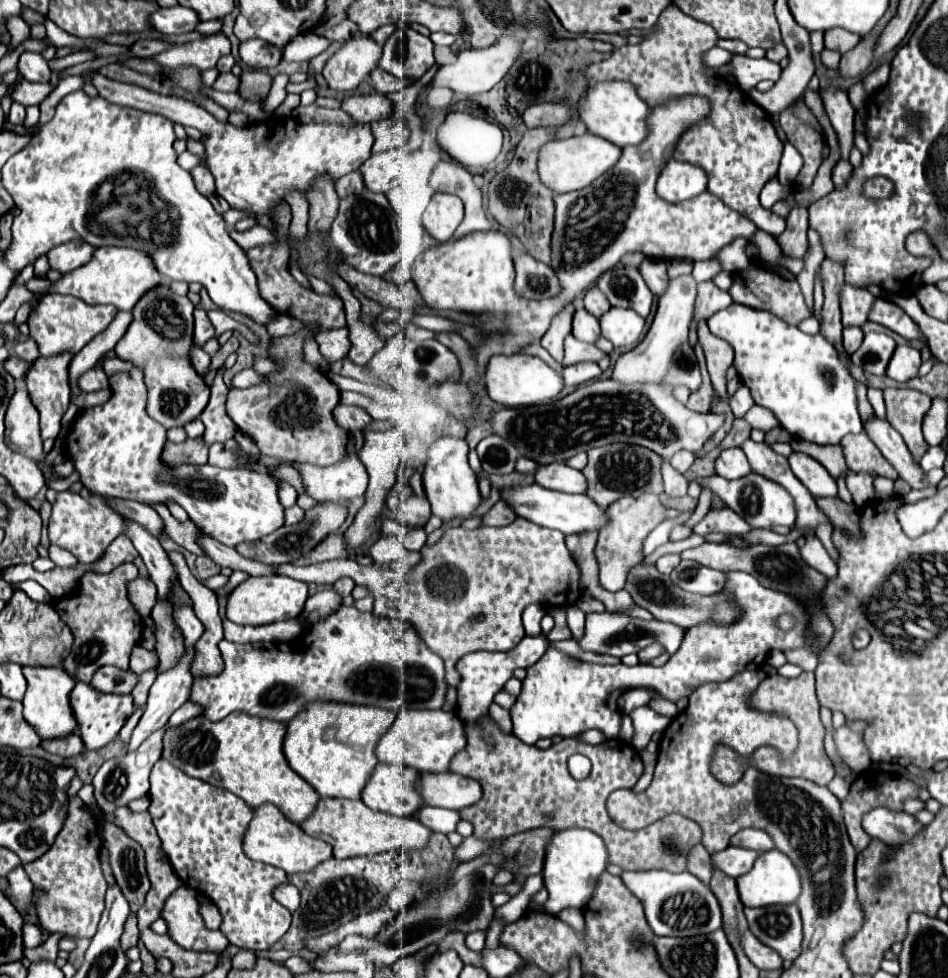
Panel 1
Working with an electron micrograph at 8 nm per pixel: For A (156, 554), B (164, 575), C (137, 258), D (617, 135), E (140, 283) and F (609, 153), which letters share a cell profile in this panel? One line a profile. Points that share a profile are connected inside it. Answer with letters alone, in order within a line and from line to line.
A B
C E
D
F

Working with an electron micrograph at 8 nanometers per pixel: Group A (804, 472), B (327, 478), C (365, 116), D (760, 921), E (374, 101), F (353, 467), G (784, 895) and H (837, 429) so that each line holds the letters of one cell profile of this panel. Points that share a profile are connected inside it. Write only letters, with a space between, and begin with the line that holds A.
A
B F
C E
D
G
H

